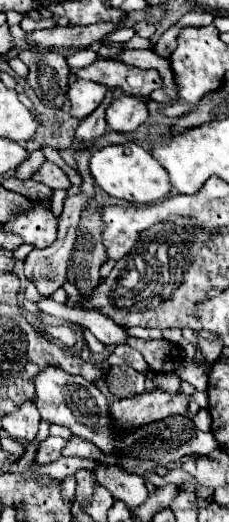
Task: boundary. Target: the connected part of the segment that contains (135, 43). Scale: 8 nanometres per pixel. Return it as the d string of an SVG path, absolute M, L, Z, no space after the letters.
M135 35L132 39L125 43L120 44L123 49L151 49L153 50L155 47L155 43L153 43L150 39L144 39Z

